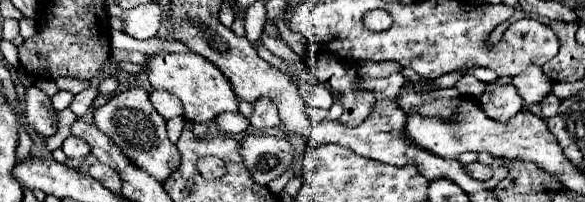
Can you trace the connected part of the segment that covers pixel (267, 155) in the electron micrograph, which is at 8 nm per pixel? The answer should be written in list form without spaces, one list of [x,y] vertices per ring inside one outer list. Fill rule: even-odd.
[[[247,134],[239,142],[239,154],[245,168],[249,170],[253,182],[267,186],[273,178],[281,176],[293,166],[295,150],[285,138],[275,138],[267,134]]]

